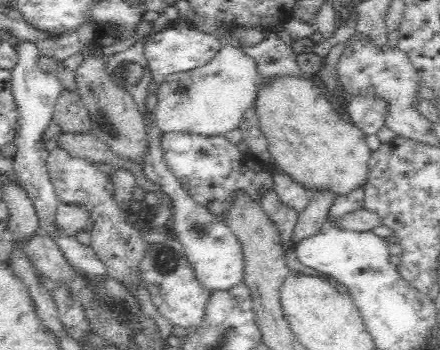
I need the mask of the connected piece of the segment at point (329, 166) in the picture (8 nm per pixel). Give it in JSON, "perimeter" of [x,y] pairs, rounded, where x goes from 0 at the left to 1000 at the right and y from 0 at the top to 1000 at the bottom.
{"perimeter":[[[630,211],[630,220],[586,220],[577,320],[584,326],[591,371],[609,409],[614,454],[636,477],[657,511],[686,526],[698,543],[752,537],[766,557],[789,557],[825,534],[839,506],[839,454],[845,429],[830,406],[830,377],[798,349],[777,317],[764,311],[720,234],[675,211]]]}

